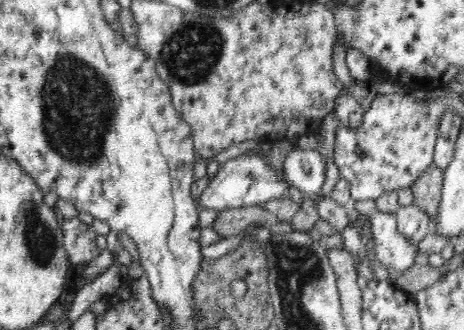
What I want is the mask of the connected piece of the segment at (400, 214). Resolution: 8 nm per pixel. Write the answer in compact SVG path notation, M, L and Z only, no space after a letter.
M414 202L411 205L399 206L397 212L397 230L406 240L417 245L427 234L432 232L433 221Z

